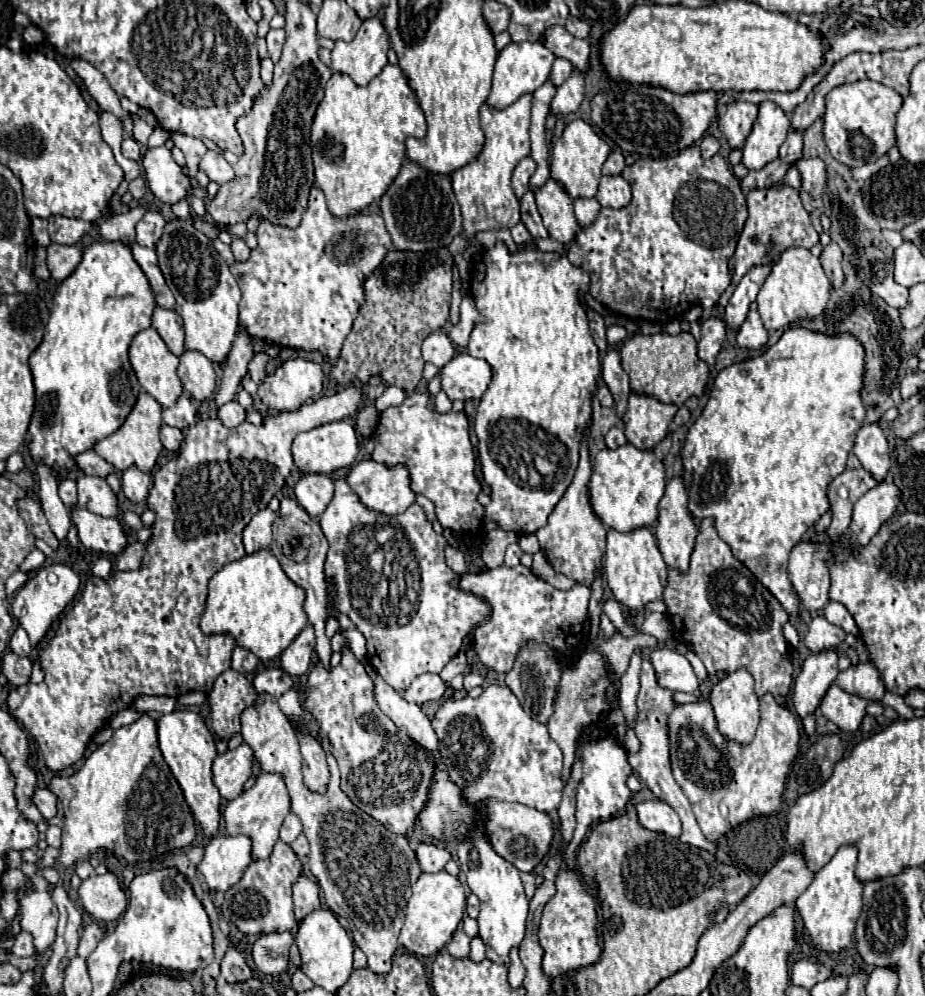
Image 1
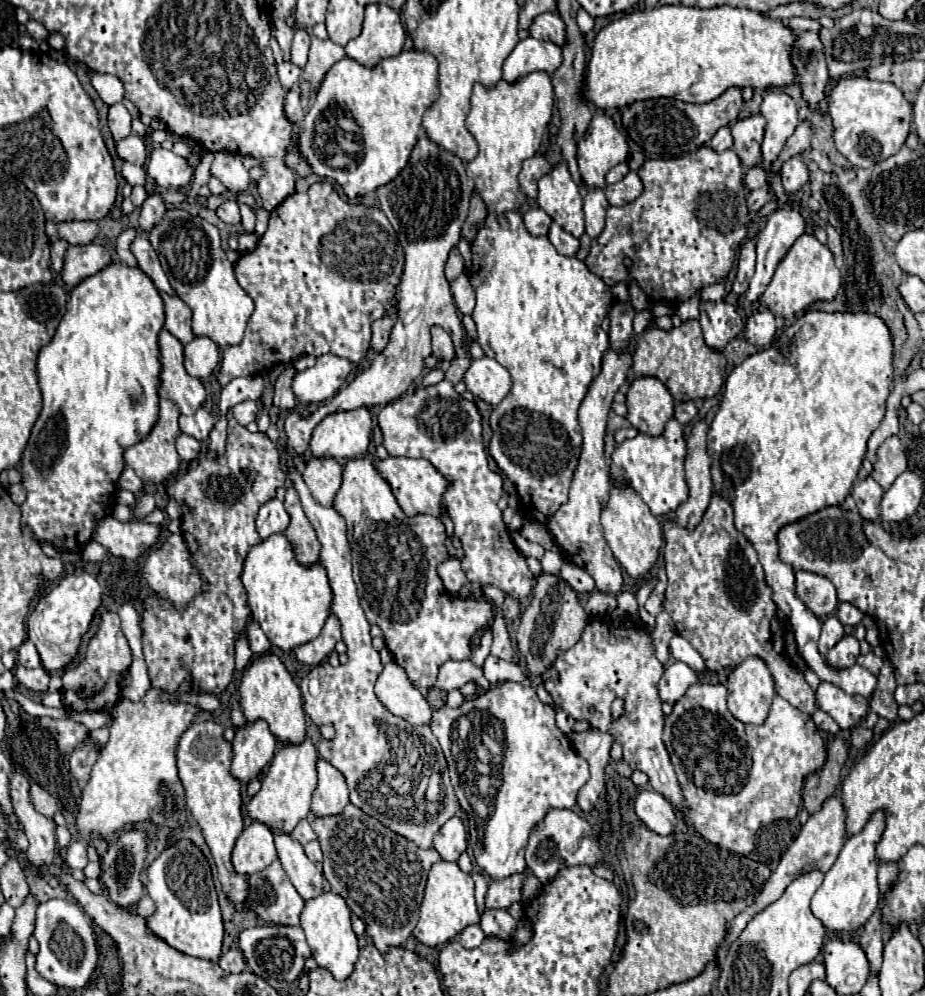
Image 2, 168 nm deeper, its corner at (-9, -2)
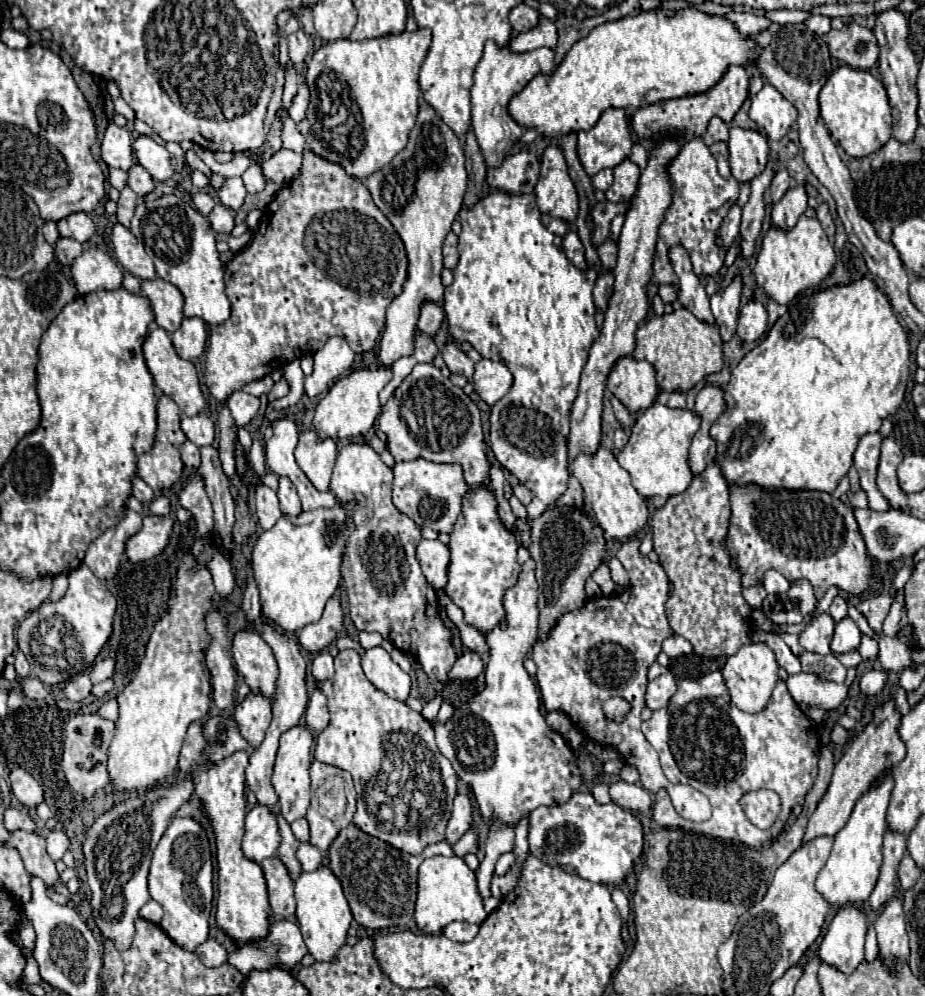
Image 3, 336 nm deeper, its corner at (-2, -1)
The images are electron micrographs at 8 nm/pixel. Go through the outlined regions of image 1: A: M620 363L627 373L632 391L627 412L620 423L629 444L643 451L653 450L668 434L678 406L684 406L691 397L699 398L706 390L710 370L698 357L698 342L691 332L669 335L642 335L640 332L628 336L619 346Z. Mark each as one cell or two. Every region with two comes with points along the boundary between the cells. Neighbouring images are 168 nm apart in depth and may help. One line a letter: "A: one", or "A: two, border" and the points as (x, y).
A: two, border (632, 392), (647, 394), (660, 402), (678, 405)

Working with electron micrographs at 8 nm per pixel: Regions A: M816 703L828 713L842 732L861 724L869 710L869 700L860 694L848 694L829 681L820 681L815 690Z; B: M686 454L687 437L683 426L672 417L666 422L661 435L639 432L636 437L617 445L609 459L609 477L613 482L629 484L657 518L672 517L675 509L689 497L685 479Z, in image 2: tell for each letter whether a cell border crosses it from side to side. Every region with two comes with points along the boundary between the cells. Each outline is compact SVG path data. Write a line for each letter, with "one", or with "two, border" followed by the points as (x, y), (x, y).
A: one
B: one

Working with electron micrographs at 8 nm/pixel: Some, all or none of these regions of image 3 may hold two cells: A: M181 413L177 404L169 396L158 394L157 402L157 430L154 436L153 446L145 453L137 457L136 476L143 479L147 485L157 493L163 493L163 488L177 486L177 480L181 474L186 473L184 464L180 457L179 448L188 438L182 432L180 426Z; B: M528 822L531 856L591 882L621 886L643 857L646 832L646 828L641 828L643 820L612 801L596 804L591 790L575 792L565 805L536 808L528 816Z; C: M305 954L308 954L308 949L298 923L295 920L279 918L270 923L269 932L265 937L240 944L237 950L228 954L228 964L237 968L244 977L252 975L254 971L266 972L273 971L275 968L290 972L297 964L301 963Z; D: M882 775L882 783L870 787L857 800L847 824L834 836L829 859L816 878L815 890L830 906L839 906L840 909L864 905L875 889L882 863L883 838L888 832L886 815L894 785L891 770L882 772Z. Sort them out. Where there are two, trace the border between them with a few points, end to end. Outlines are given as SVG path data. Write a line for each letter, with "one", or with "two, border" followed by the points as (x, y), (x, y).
A: one
B: one
C: one
D: one

